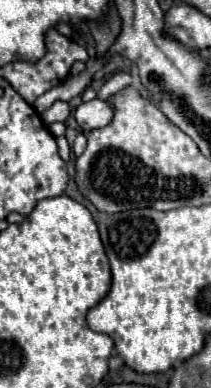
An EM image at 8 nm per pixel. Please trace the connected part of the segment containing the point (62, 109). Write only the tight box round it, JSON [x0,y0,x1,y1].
[40,100,70,126]

